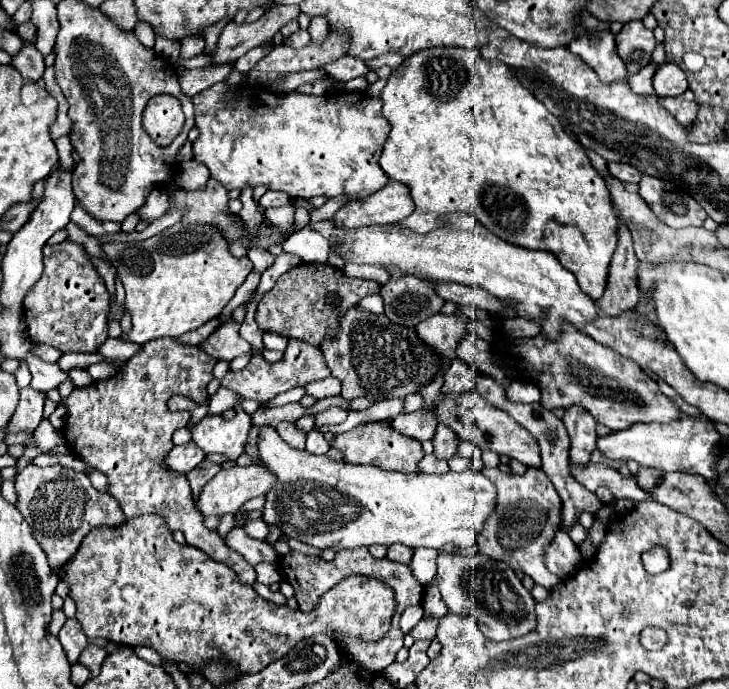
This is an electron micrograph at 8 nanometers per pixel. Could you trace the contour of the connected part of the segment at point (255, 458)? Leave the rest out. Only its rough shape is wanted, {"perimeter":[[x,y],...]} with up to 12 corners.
{"perimeter":[[252,427],[244,445],[244,453],[254,465],[262,465],[258,453],[260,427]]}

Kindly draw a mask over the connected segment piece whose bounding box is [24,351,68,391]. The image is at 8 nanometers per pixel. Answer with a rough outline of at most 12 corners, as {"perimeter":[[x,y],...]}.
{"perimeter":[[28,351],[24,361],[32,373],[32,389],[58,389],[68,379],[56,363]]}

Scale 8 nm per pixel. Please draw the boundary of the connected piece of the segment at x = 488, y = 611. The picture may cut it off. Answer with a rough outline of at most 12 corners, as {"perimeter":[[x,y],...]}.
{"perimeter":[[438,557],[450,613],[490,641],[534,631],[536,601],[508,565]]}

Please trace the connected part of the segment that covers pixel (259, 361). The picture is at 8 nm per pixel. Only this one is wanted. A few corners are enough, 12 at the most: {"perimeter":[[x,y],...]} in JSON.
{"perimeter":[[290,339],[282,361],[252,355],[220,383],[266,405],[330,377],[322,351]]}

